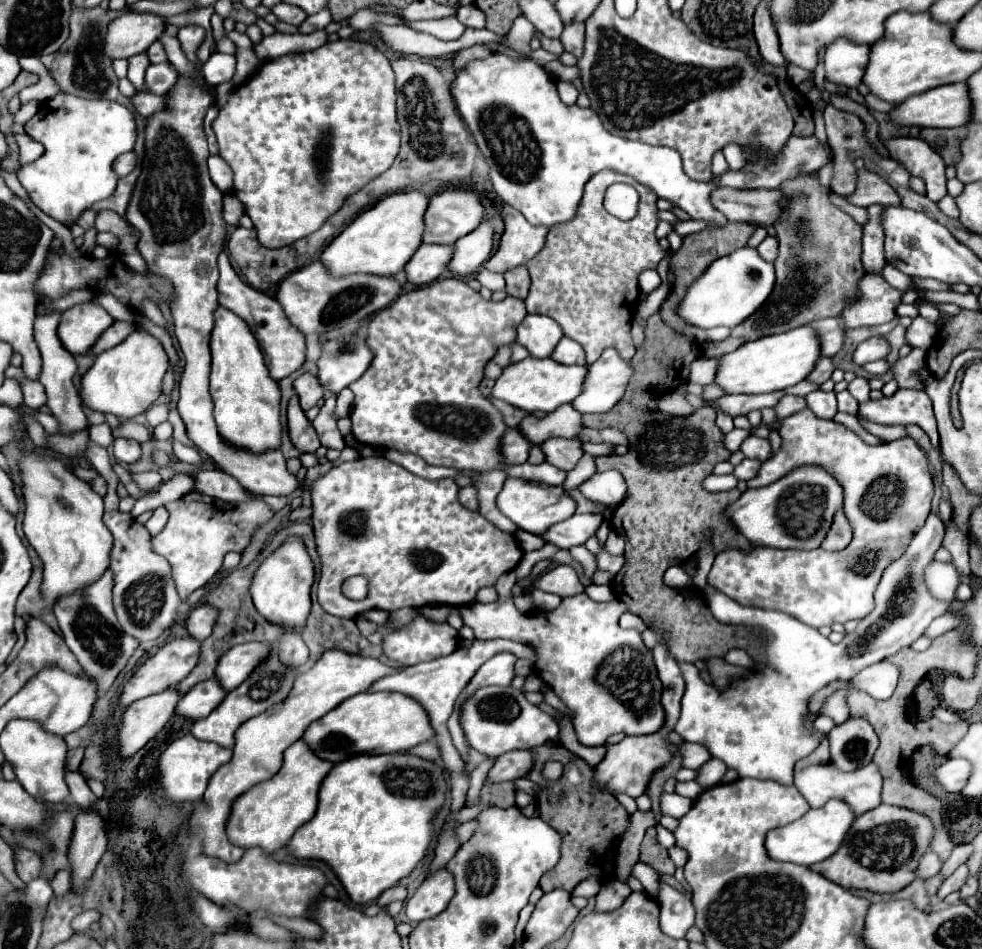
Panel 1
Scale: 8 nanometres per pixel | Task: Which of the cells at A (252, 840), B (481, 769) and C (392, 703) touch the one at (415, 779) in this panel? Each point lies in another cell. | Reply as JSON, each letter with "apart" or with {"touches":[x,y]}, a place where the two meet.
{"A":{"touches":[316,806]},"B":"apart","C":{"touches":[369,754]}}

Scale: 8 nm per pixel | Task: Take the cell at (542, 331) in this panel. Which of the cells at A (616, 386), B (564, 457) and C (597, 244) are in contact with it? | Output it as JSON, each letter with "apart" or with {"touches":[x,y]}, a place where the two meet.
{"A":"apart","B":"apart","C":{"touches":[551,318]}}

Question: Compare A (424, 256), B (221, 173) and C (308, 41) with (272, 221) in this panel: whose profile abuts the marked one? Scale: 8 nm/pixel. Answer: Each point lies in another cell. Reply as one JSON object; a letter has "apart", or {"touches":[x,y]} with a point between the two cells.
{"A":"apart","B":{"touches":[230,167]},"C":{"touches":[294,51]}}

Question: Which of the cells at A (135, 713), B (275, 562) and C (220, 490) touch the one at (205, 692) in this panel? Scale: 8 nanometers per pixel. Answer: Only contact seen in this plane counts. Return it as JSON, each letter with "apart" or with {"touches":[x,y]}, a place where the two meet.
{"A":{"touches":[175,705]},"B":"apart","C":"apart"}

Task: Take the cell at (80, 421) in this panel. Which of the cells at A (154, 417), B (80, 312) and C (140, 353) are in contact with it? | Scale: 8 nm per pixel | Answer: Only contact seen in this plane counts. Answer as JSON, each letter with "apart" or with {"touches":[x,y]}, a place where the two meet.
{"A":"apart","B":{"touches":[59,339]},"C":{"touches":[80,399]}}

